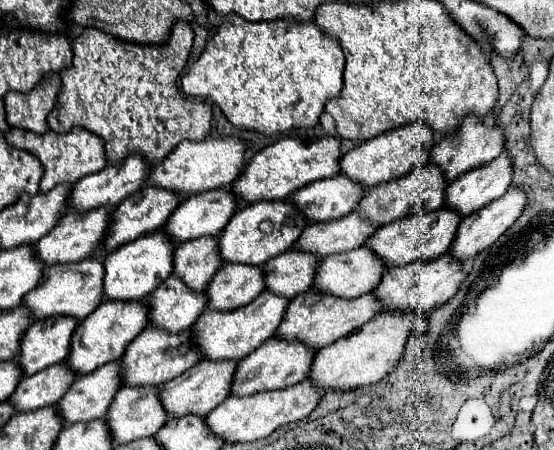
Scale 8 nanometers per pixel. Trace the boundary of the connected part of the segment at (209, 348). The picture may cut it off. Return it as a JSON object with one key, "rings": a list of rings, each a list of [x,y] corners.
{"rings":[[[263,291],[257,299],[253,299],[249,305],[239,307],[235,311],[205,311],[199,321],[193,325],[193,343],[203,351],[207,359],[243,359],[261,343],[265,343],[269,337],[275,335],[279,323],[283,321],[283,315],[289,305],[289,297],[275,295],[273,291]]]}

